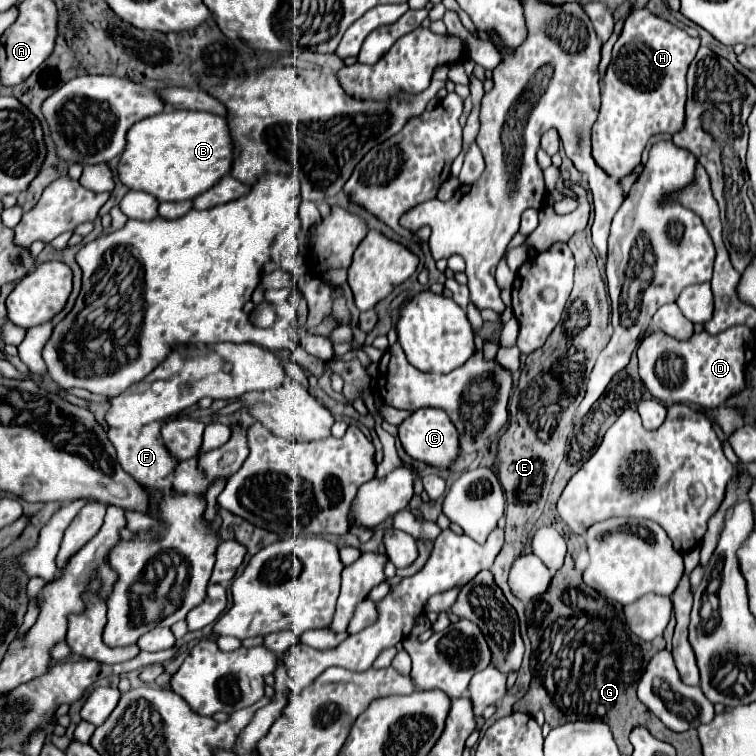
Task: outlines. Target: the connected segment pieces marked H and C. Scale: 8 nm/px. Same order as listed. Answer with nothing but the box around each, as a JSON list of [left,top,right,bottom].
[[592,9,700,179],[398,409,460,469]]

